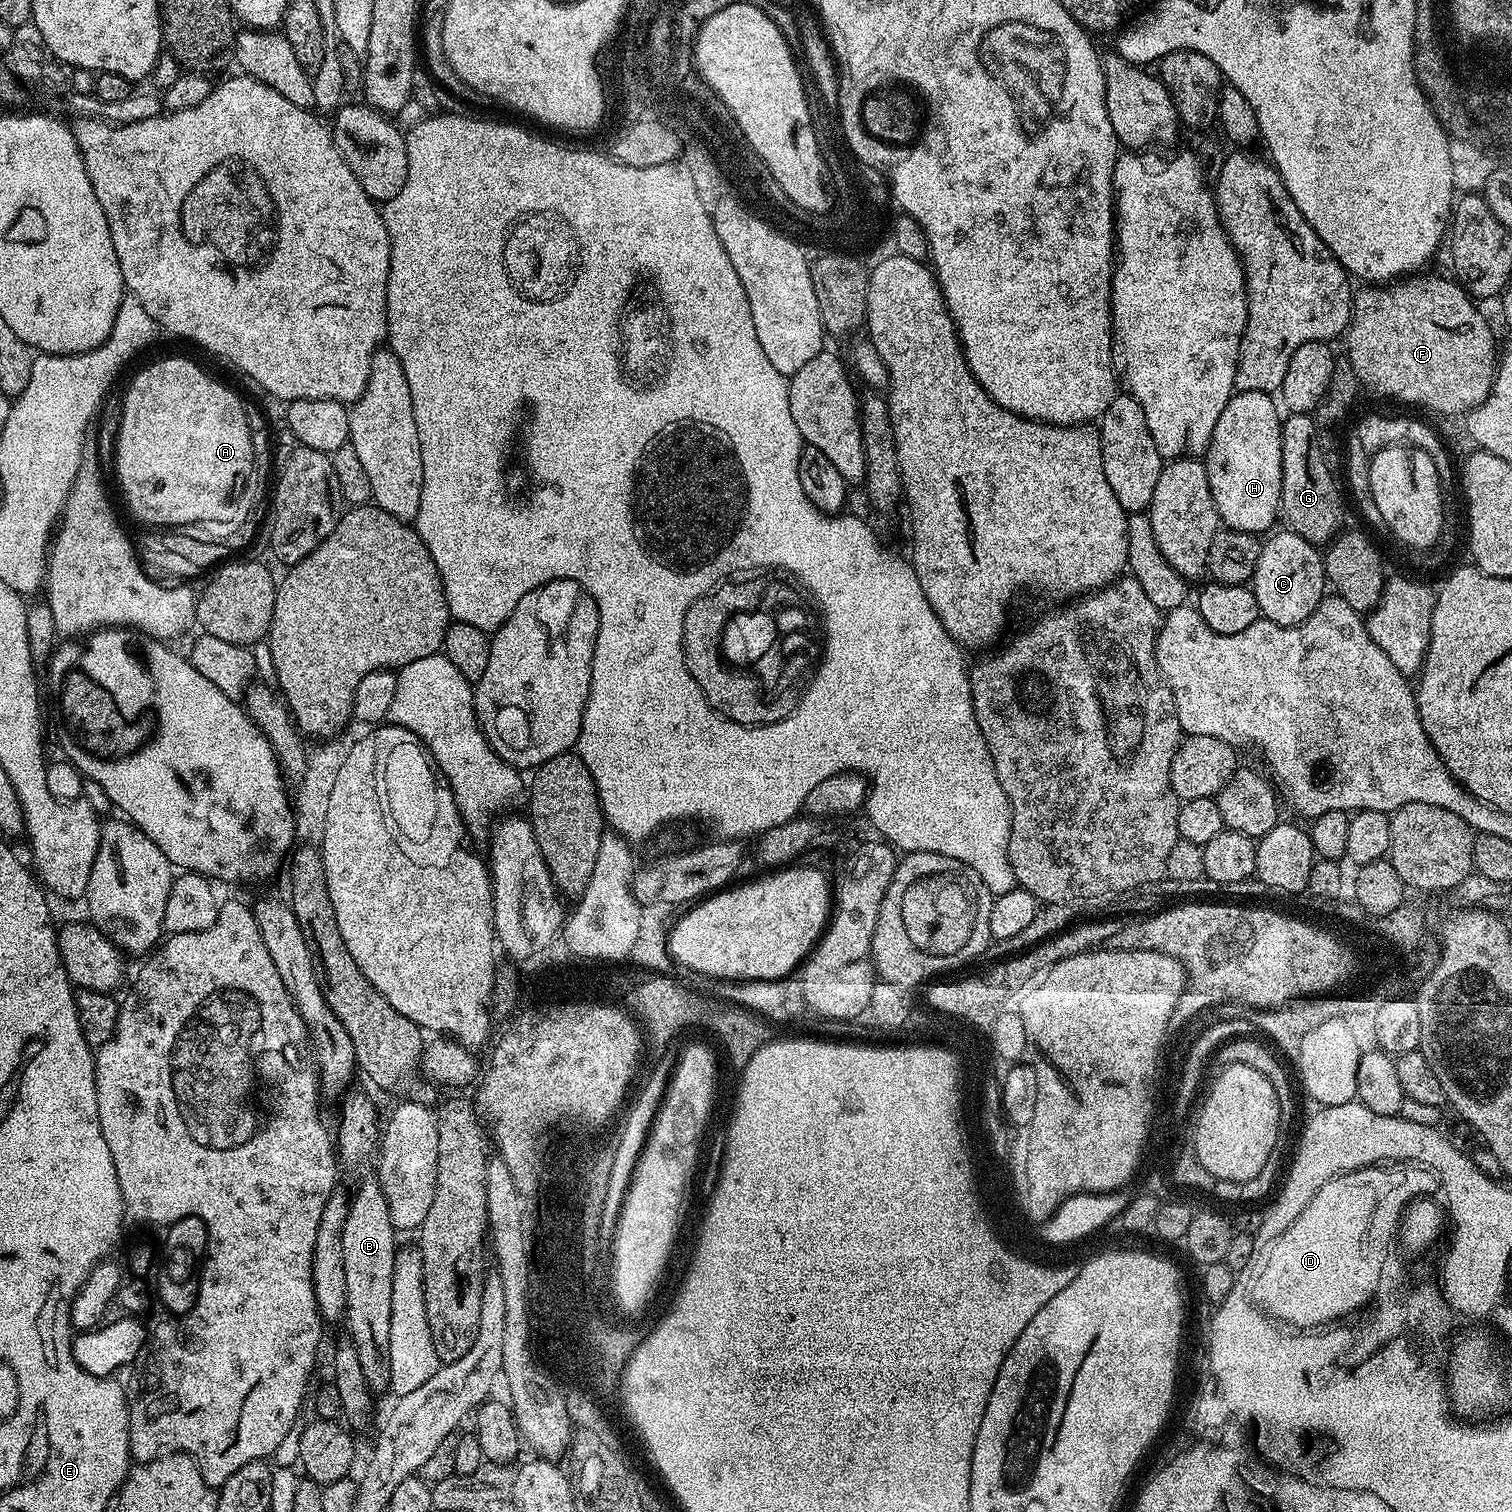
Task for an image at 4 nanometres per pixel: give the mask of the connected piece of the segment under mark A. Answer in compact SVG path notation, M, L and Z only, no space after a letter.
M168 356L165 360L156 360L148 364L132 380L128 393L124 396L124 413L120 416L120 433L116 436L116 476L120 479L120 488L124 491L124 500L128 508L140 520L156 526L181 526L188 523L202 523L207 526L219 526L227 520L235 521L238 516L236 503L240 500L240 491L252 472L252 431L248 425L248 408L226 385L215 380L208 372L203 372L192 360L184 356Z

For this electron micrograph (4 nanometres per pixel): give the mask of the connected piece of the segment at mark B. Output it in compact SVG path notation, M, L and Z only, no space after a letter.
M368 1174L364 1176L356 1184L356 1193L351 1193L348 1202L348 1213L346 1214L346 1226L342 1226L342 1262L346 1262L346 1302L344 1303L343 1323L348 1323L346 1333L353 1340L354 1346L357 1348L358 1359L362 1364L362 1373L365 1380L372 1390L378 1388L388 1388L392 1378L392 1359L390 1358L390 1318L392 1317L392 1299L394 1298L394 1266L396 1265L396 1253L398 1251L398 1243L396 1244L396 1236L398 1229L390 1222L390 1206L386 1206L386 1198L380 1189L380 1181L375 1175Z

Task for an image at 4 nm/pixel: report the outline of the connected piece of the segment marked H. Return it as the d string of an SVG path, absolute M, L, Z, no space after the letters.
M1237 391L1222 414L1218 414L1218 426L1214 426L1214 434L1208 443L1206 465L1210 493L1213 494L1219 523L1235 532L1267 533L1273 527L1271 524L1275 522L1276 516L1278 520L1282 490L1282 415L1280 416L1281 409L1278 404L1276 409L1275 403L1277 401L1266 392Z

